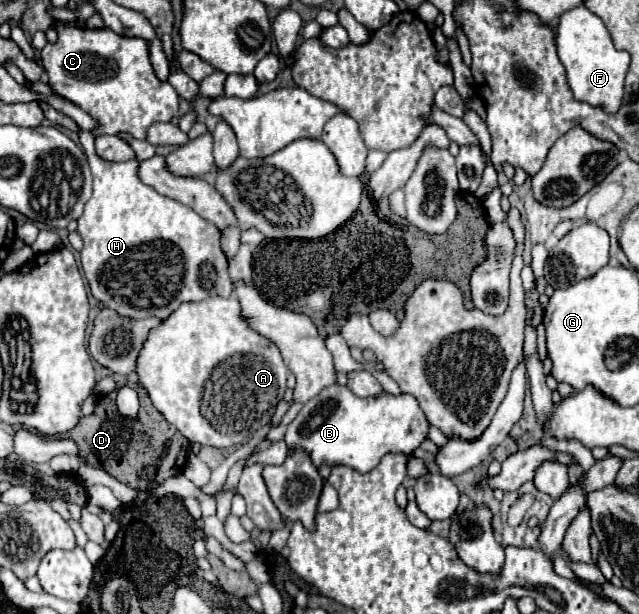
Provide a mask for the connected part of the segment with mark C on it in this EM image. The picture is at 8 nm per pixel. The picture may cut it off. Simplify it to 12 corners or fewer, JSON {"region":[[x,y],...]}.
{"region":[[56,26],[40,62],[94,136],[146,140],[178,114],[148,42]]}

